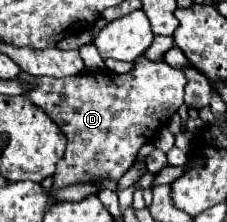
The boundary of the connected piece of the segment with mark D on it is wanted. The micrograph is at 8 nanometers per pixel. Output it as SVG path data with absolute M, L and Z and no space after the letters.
M141 55L135 69L125 75L115 73L83 73L65 79L31 77L21 71L23 79L33 81L33 91L27 93L65 133L67 151L57 163L53 189L91 181L97 177L121 179L135 163L139 149L153 141L157 131L181 107L187 77L183 71L169 67L165 61L149 61Z

